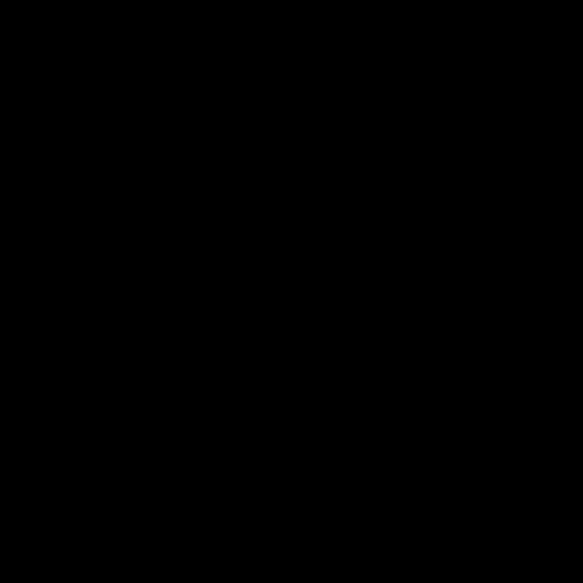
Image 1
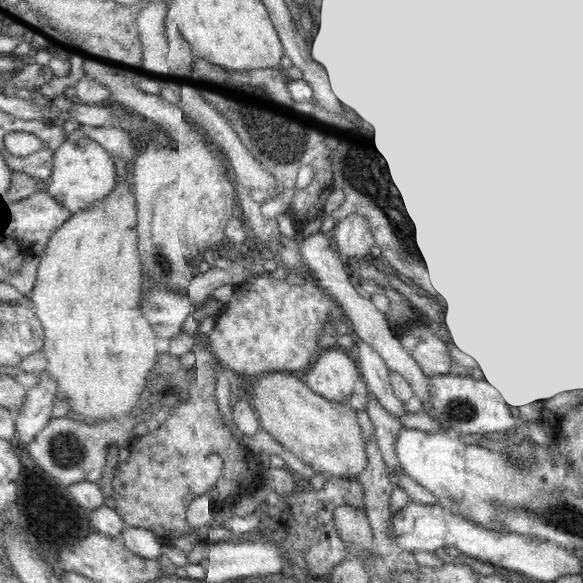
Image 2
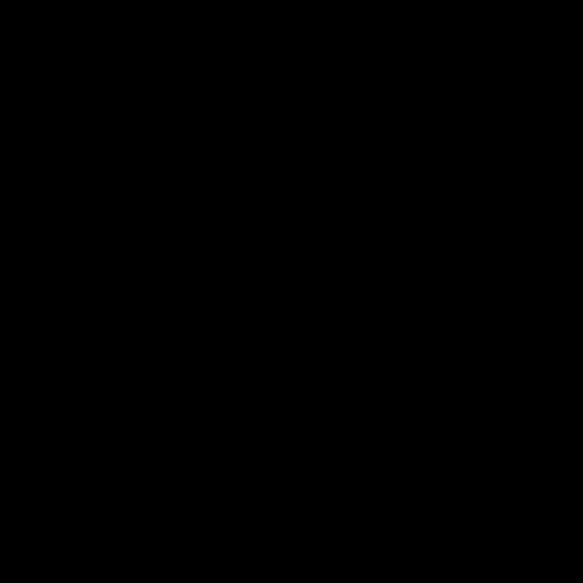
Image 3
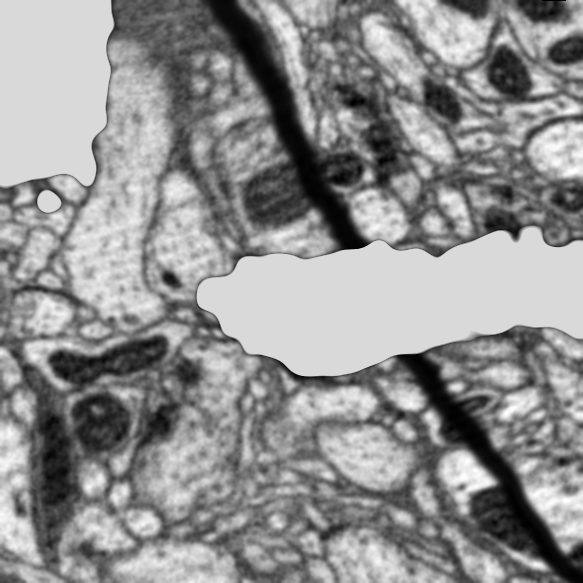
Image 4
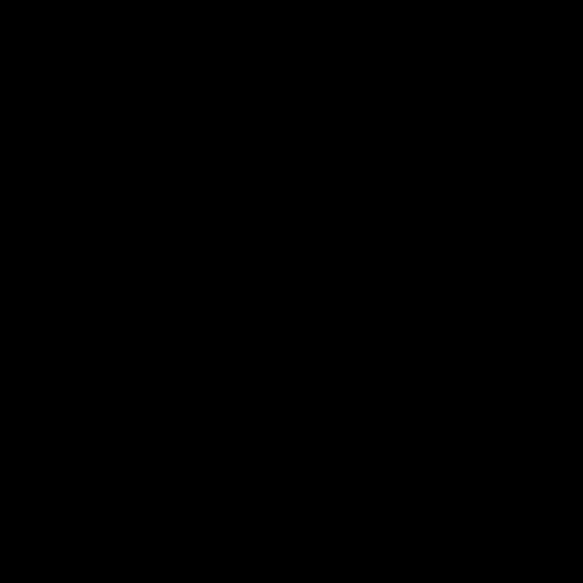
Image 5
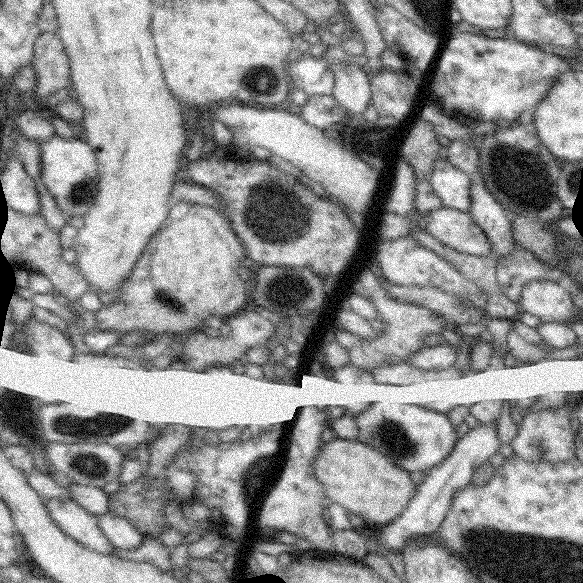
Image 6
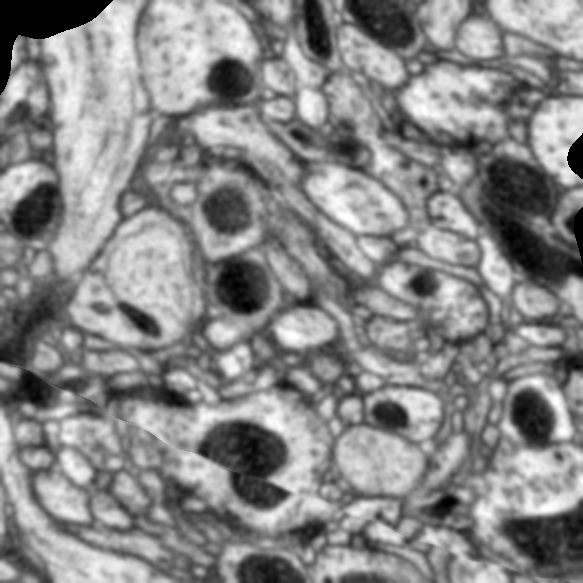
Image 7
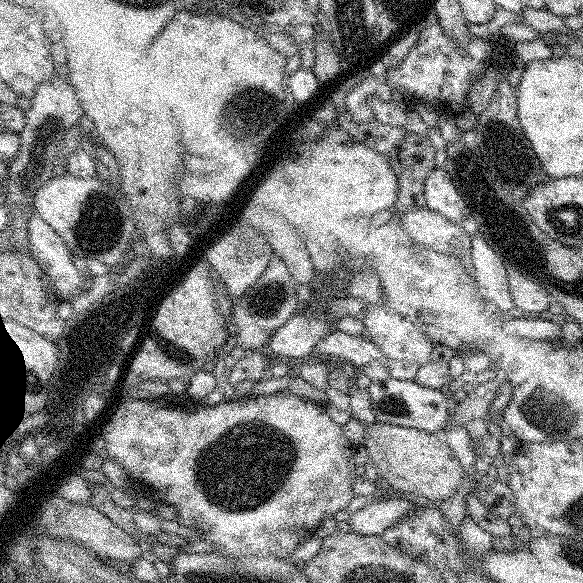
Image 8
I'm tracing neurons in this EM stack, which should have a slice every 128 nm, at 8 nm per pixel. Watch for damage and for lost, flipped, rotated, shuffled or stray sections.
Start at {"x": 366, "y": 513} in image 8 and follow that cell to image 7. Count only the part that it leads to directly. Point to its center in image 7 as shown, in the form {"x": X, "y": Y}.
{"x": 380, "y": 514}

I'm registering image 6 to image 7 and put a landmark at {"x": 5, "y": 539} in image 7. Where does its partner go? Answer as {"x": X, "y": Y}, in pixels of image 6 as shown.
{"x": 14, "y": 554}

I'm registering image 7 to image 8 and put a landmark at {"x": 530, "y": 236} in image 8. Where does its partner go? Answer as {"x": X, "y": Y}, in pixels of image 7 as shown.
{"x": 543, "y": 242}

